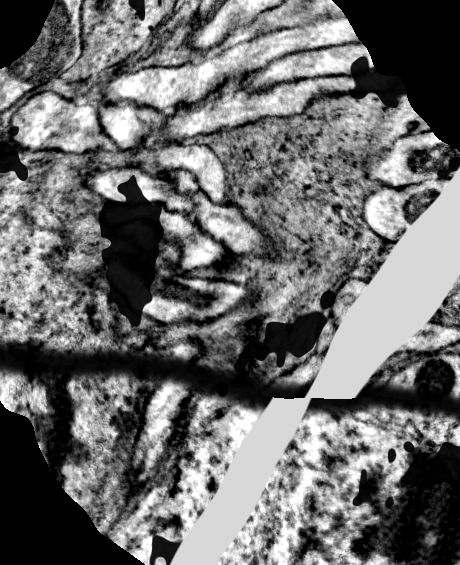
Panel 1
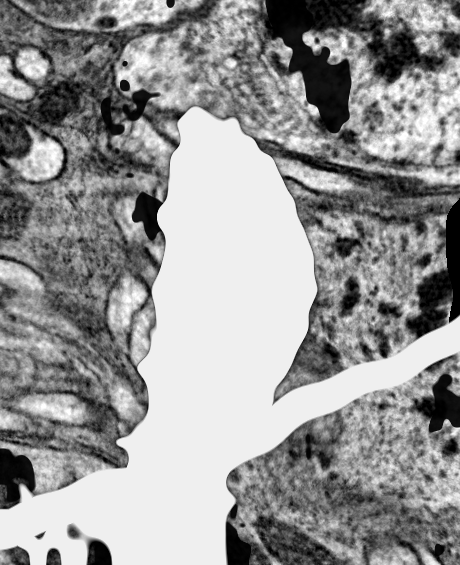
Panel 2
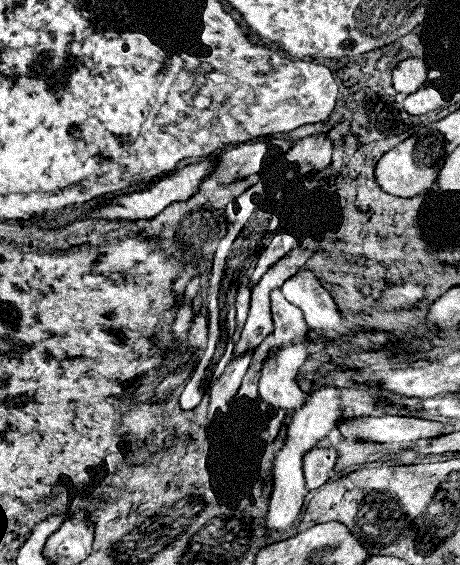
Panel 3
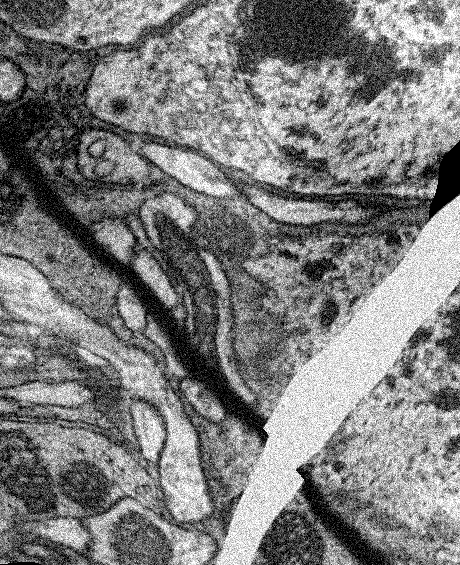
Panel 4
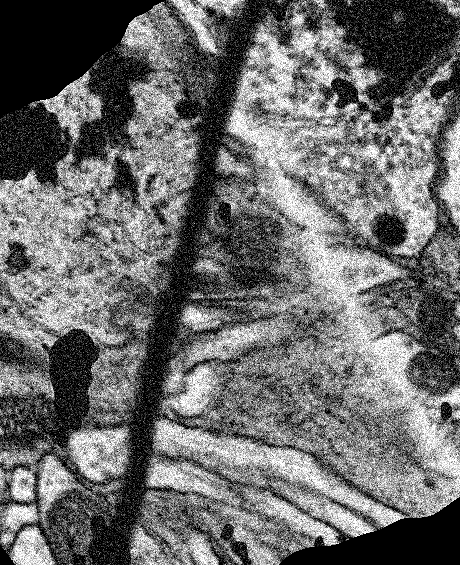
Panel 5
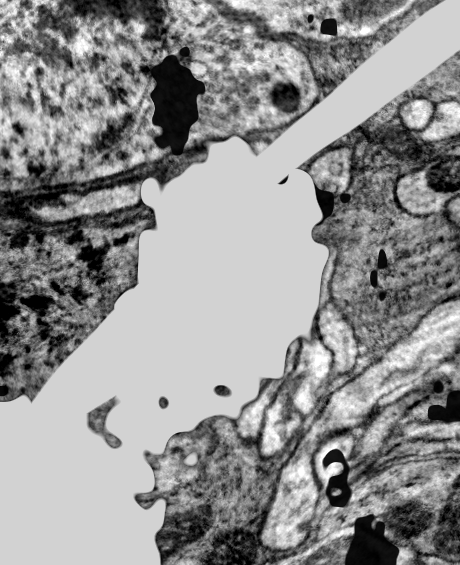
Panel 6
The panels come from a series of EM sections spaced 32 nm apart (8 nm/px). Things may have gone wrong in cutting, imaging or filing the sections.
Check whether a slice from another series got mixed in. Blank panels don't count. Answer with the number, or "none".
none

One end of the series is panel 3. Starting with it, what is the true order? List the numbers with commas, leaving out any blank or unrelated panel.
3, 2, 4, 6, 5, 1

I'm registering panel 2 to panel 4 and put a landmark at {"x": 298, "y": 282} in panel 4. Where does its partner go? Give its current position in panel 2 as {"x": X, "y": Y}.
{"x": 328, "y": 254}

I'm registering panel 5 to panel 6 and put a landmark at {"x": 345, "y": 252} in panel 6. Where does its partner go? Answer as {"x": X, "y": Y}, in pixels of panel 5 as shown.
{"x": 300, "y": 346}

